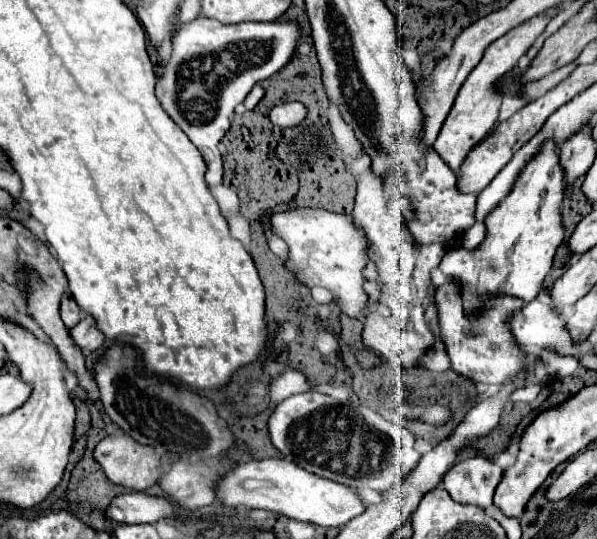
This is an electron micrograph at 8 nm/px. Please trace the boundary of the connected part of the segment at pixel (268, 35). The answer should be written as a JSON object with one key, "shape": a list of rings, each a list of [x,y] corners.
{"shape":[[[196,18],[178,26],[172,38],[172,58],[158,80],[164,88],[158,92],[158,100],[200,150],[208,166],[206,184],[210,188],[222,182],[222,156],[218,152],[218,142],[230,128],[234,108],[260,80],[270,78],[294,58],[300,38],[302,28],[296,20],[222,24],[210,18]]]}

